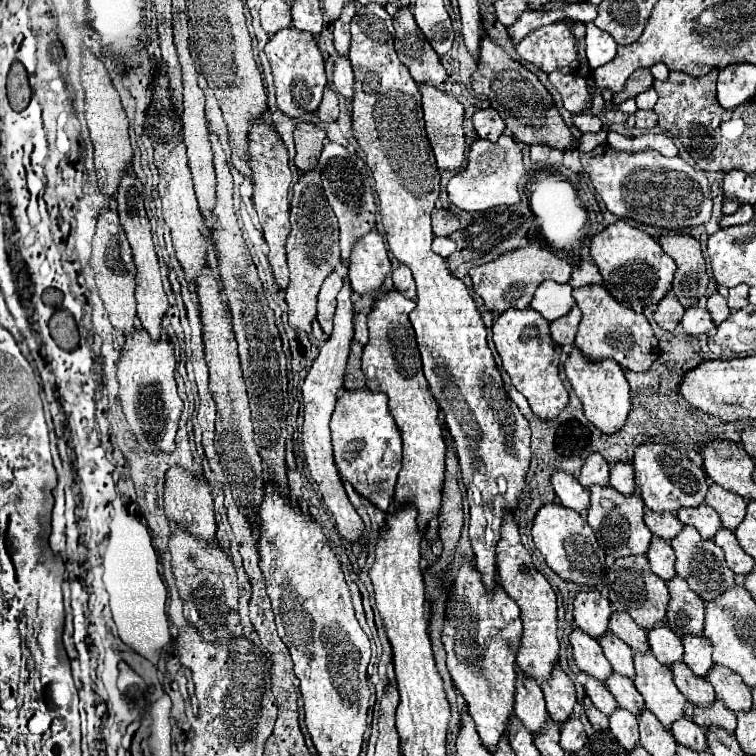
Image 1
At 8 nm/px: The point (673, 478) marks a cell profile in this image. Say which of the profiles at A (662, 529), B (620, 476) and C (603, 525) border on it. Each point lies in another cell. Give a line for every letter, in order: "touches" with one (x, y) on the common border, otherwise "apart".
A: touches (663, 512)
B: touches (634, 476)
C: touches (641, 497)

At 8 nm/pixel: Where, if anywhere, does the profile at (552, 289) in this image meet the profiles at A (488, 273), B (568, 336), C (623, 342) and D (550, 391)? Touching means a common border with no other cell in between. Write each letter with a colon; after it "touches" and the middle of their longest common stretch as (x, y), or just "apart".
A: touches (542, 282)
B: touches (564, 315)
C: touches (573, 297)
D: touches (539, 313)

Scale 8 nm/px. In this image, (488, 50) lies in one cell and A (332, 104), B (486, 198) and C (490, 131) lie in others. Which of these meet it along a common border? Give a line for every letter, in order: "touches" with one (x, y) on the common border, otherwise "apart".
A: apart
B: touches (512, 136)
C: touches (500, 116)

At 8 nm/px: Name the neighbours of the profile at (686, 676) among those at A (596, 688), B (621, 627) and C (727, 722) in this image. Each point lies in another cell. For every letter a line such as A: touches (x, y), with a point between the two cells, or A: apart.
A: apart
B: apart
C: touches (702, 706)

